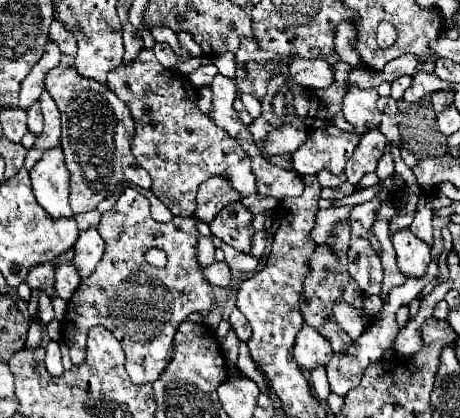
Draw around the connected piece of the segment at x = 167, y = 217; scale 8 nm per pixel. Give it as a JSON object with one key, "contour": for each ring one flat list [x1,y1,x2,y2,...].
{"contour":[[148,191,148,199,150,199,150,203,152,203,152,219,154,219,154,221,158,221,158,223,168,223,168,221,172,221,170,209,168,209,152,191]]}

